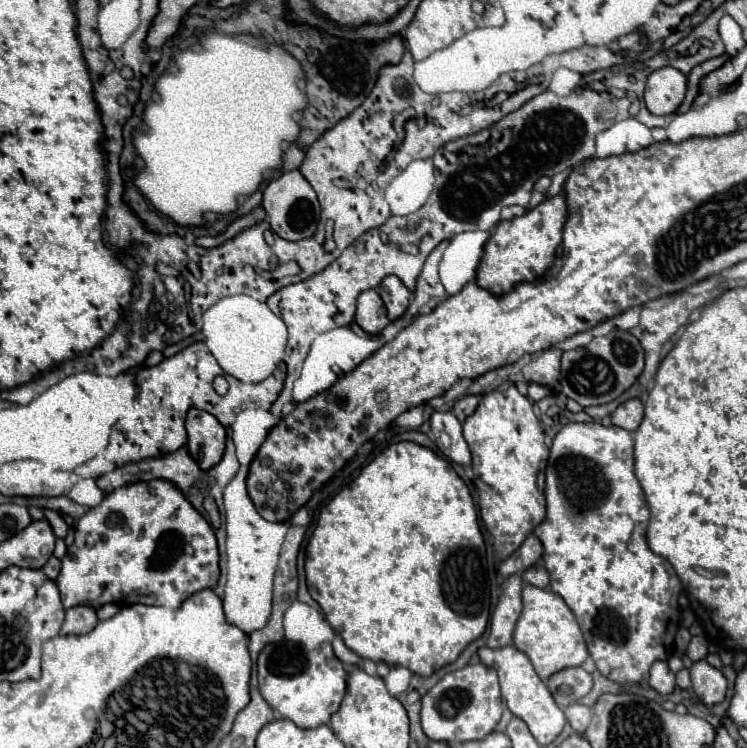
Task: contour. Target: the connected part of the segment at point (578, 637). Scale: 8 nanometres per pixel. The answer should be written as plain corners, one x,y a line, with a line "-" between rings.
535,586
523,588
523,612
517,620
515,634
513,634
513,646
519,652
525,652
541,680
547,680
555,672
569,668
569,666
581,666
585,662
587,646
583,640
583,634
579,630
579,624
569,610
569,606
563,602
561,596
555,592
547,592

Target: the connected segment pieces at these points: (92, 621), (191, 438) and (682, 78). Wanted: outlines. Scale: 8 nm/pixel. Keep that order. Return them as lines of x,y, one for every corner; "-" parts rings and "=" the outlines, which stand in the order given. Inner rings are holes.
75,606
69,608
65,614
65,622
61,626
61,636
69,636
69,634
87,634
89,630
93,630
93,626
97,624
97,616
95,616
95,608
91,606
=
191,408
187,414
187,450
201,470
221,462
227,432
209,412
=
671,66
655,70
647,78
645,104
651,114
665,116
677,112
687,92
687,76

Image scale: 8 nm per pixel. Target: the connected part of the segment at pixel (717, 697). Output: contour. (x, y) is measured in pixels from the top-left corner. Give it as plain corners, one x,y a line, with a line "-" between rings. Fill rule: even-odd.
705,660
693,664
691,682
693,682
695,694
701,698
703,704
713,706
713,704
721,704
725,700
727,680
719,670
709,666

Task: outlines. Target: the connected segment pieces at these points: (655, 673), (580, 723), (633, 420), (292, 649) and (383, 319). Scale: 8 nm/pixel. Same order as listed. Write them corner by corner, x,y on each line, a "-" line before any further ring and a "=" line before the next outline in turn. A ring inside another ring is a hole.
655,662
651,666
649,686
663,696
669,696
675,690
675,674
669,670
667,662
=
575,702
573,706
565,708
565,716
567,716
567,720
569,720
569,724
573,726
575,732
585,732
585,728
591,722
591,708
=
637,398
627,400
625,404
621,404
611,416
615,426
619,426
623,430
629,430
629,432
635,432
639,428
641,418
643,418
643,404
=
289,640
265,646
265,650
259,654
257,678
259,692
267,704
283,718
293,720
299,728
317,728
327,724
339,710
347,686
347,670
327,642
313,650
=
367,290
357,298
355,322
367,334
379,334
389,324
381,296
375,290

